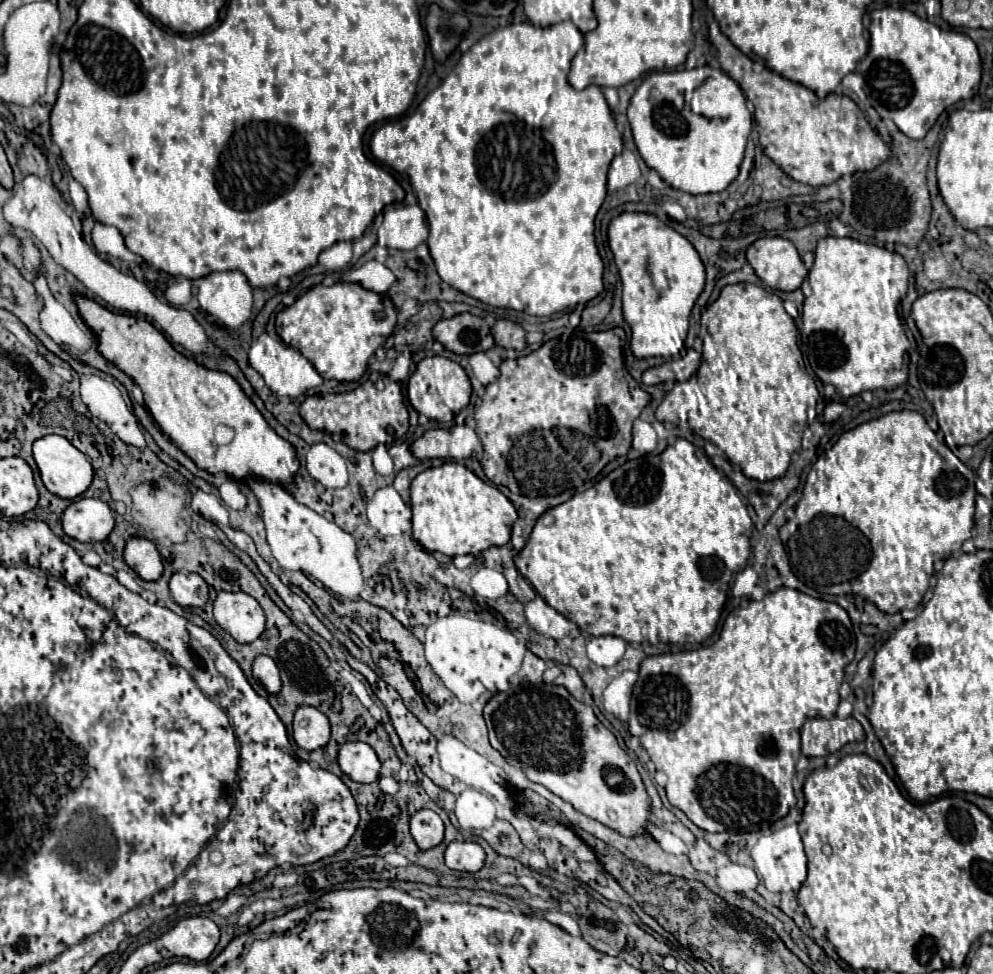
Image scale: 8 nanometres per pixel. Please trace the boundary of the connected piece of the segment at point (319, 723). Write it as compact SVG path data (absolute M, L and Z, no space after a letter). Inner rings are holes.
M303 705L295 711L293 739L305 751L315 751L327 745L331 735L329 719L315 707Z

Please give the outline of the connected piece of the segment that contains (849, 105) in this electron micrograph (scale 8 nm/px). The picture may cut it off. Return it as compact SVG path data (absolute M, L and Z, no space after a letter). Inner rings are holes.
M717 21L709 23L709 41L717 49L721 69L741 85L753 105L753 118L765 155L795 181L813 187L829 185L853 171L875 169L891 157L891 149L879 139L875 129L849 97L831 93L827 99L819 101L811 89L769 69L755 73L753 61L719 31Z

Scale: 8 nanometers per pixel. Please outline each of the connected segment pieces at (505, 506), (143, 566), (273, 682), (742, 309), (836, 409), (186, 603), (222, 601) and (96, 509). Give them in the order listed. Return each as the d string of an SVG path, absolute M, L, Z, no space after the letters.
M445 463L419 473L411 481L411 509L413 509L413 539L427 551L437 551L447 557L477 555L489 547L501 547L511 537L511 525L517 521L513 503L494 485L481 481L473 471L461 463Z
M131 537L123 549L123 559L145 581L157 581L163 573L157 547L149 539Z
M255 657L253 661L253 677L261 681L261 685L269 693L279 693L281 691L281 679L279 679L279 669L271 657Z
M735 283L725 285L719 299L703 311L699 337L703 342L700 367L688 381L677 383L667 393L655 411L657 419L677 427L681 420L687 420L694 433L701 435L703 431L703 437L717 445L729 463L737 465L749 479L771 481L783 477L791 463L791 455L801 449L809 401L819 397L815 381L803 367L795 321L787 315L783 301L777 295L765 291L761 285Z
M827 403L825 411L823 411L825 421L827 421L827 423L829 423L829 421L835 421L837 417L841 417L843 411L845 411L845 405L843 405L843 403Z
M173 573L169 579L169 591L181 607L203 607L209 597L207 585L197 573Z
M217 593L213 601L213 617L235 641L251 643L265 629L265 613L261 605L247 593Z
M75 499L61 517L63 531L77 541L103 541L113 531L115 519L101 499Z

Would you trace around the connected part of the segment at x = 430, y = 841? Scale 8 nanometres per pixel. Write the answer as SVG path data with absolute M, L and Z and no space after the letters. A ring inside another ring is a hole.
M419 809L409 819L409 831L419 849L431 849L443 841L443 821L431 809Z

